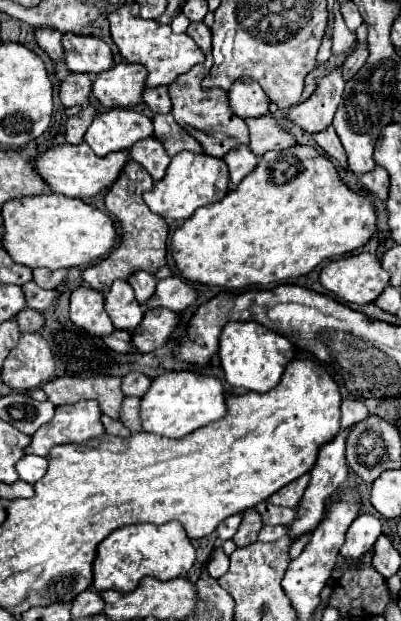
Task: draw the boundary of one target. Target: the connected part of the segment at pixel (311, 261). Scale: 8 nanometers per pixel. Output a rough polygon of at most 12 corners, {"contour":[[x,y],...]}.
{"contour":[[315,147],[265,153],[173,233],[241,289],[367,245],[373,201]]}

